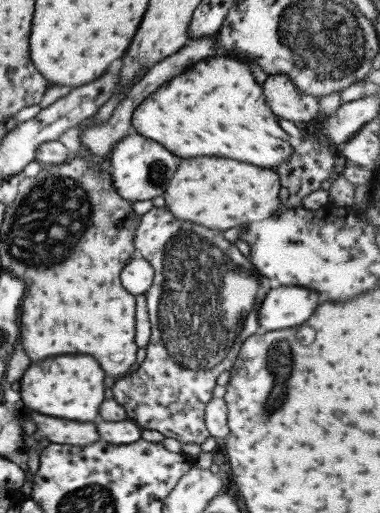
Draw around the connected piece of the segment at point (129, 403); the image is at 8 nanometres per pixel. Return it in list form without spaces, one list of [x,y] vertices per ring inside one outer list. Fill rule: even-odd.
[[[152,207],[146,213],[138,216],[137,225],[133,232],[133,247],[138,256],[141,256],[146,262],[150,263],[153,268],[153,279],[148,290],[143,294],[146,298],[146,308],[150,323],[150,335],[147,344],[145,345],[145,358],[137,366],[137,369],[128,372],[124,378],[120,378],[114,386],[112,386],[112,394],[114,400],[126,410],[125,414],[128,420],[136,423],[140,429],[152,429],[160,432],[165,438],[165,442],[172,446],[193,442],[200,444],[209,436],[209,432],[204,424],[203,414],[206,403],[212,398],[212,388],[214,388],[216,376],[220,373],[220,368],[216,368],[224,358],[226,358],[226,346],[232,346],[232,342],[236,340],[238,332],[242,330],[242,320],[244,316],[254,308],[256,304],[256,294],[258,294],[258,278],[260,274],[252,266],[249,257],[244,257],[234,243],[226,241],[222,237],[220,230],[208,230],[202,228],[198,224],[190,224],[184,220],[176,220],[172,213],[165,207]]]

